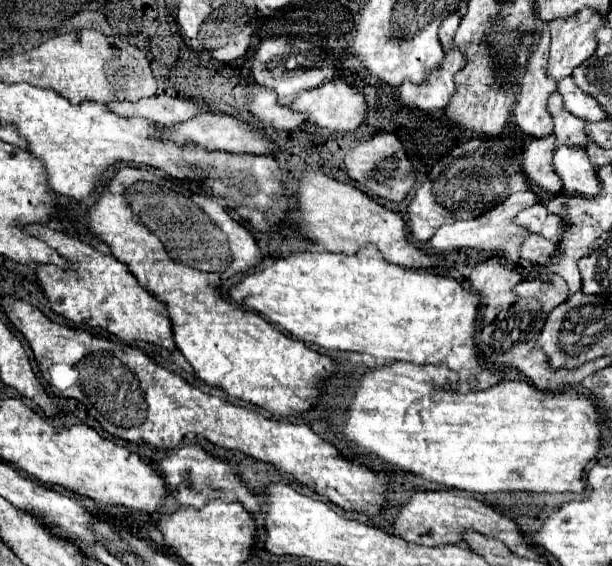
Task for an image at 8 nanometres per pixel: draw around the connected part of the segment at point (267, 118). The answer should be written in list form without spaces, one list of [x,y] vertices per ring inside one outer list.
[[[260,90],[260,94],[252,100],[250,112],[258,122],[262,122],[268,128],[274,128],[276,132],[290,132],[296,130],[302,122],[304,116],[298,112],[292,112],[290,106],[278,104],[278,96],[274,90]]]

